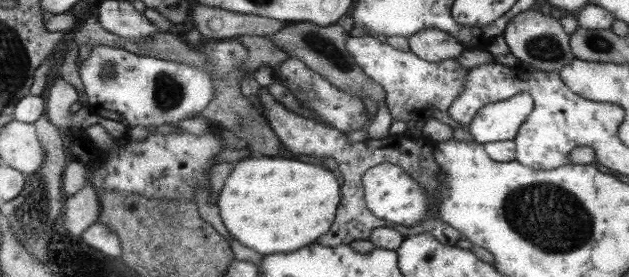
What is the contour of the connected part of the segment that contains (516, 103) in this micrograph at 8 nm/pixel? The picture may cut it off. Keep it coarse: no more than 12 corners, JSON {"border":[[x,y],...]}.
{"border":[[522,92],[482,107],[469,123],[482,145],[514,140],[533,112]]}

